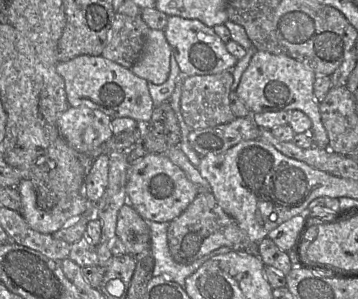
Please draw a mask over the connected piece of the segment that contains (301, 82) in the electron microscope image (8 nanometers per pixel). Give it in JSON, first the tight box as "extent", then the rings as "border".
{"extent":[235,50,329,149],"border":[[[257,50],[241,76],[235,92],[251,114],[292,111],[304,112],[312,122],[310,135],[314,146],[329,149],[329,139],[322,124],[319,102],[314,97],[315,73],[286,54],[271,54]]]}

